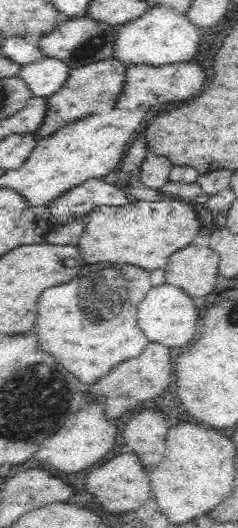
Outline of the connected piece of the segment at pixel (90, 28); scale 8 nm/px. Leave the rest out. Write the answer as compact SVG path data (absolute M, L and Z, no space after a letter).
M91 16L62 18L51 33L36 40L39 50L45 56L57 57L67 62L73 70L79 66L93 64L105 60L115 53L119 26L97 21Z

